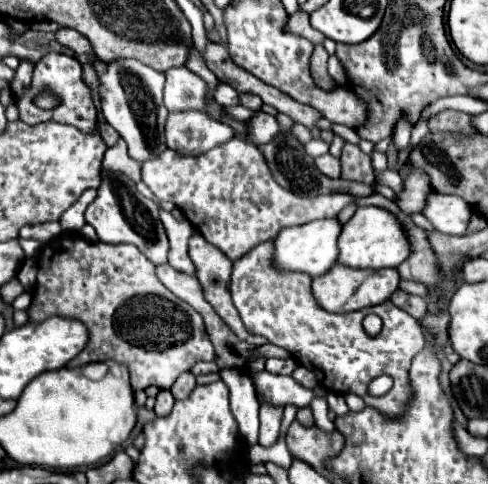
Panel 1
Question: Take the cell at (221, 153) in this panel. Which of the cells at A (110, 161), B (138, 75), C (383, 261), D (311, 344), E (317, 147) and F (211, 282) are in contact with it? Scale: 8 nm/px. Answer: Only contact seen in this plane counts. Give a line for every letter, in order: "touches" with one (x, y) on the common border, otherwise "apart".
A: touches (140, 172)
B: touches (154, 157)
C: touches (397, 221)
D: touches (252, 249)
E: apart
F: touches (215, 246)

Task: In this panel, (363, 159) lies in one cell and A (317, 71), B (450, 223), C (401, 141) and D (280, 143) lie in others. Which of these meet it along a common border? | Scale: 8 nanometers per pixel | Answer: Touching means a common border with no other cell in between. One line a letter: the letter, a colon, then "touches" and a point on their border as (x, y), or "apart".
A: apart
B: apart
C: apart
D: touches (356, 181)

